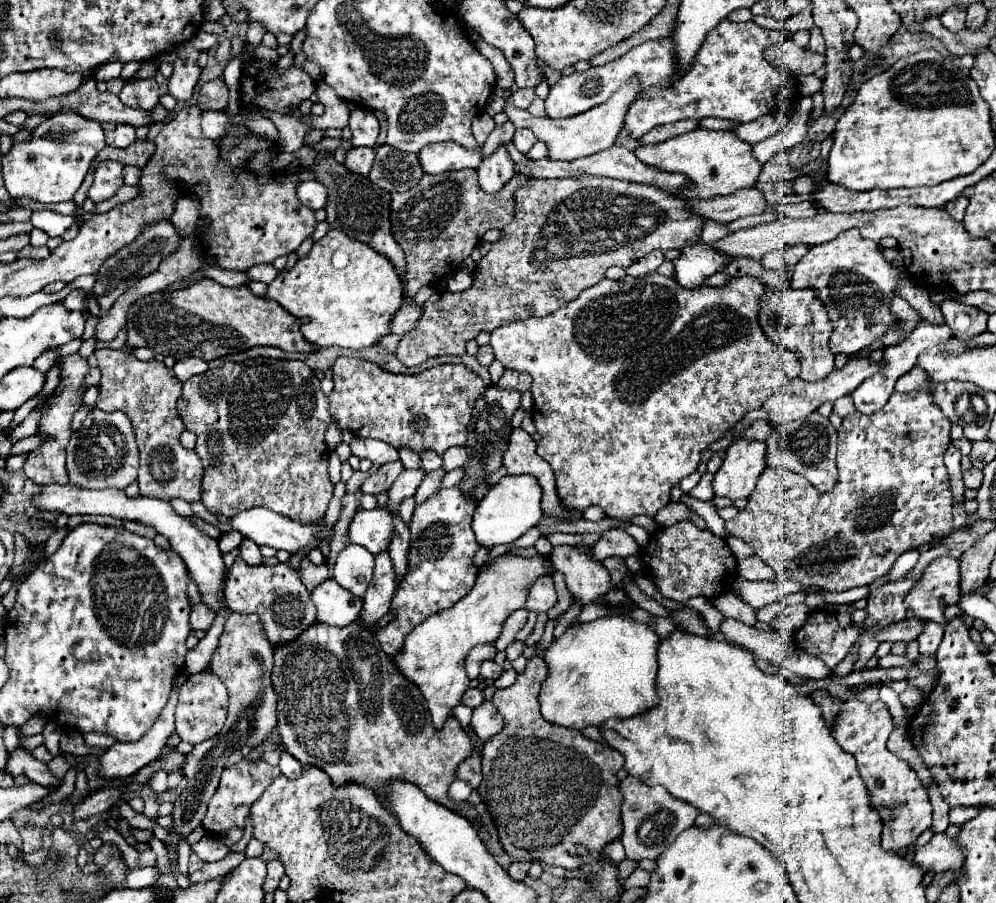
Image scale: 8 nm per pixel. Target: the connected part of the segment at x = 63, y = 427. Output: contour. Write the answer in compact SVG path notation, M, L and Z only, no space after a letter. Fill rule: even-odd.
M78 352L74 354L68 354L68 356L58 356L54 366L60 368L60 382L58 382L58 388L54 390L54 394L50 394L48 398L40 400L38 406L32 410L32 412L40 412L40 424L38 424L38 434L44 438L44 442L28 452L28 458L22 466L22 472L26 478L30 478L32 482L36 484L66 484L68 482L68 472L66 472L66 466L64 466L64 448L72 436L72 416L74 412L84 404L82 402L82 396L84 396L84 378L90 370L88 366L88 358L86 356L80 356Z

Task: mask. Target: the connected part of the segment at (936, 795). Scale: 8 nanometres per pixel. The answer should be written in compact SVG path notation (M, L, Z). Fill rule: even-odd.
M932 784L930 786L930 792L928 792L928 796L930 796L930 802L932 802L932 806L934 806L934 816L932 816L932 832L934 834L940 834L940 832L944 832L946 828L948 828L948 804L944 804L944 800L942 800L942 796L940 796L940 792L938 792L938 788L936 788L936 784Z

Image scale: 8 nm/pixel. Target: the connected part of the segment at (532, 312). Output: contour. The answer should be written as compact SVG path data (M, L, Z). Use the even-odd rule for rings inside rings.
M580 176L580 178L558 178L558 180L530 180L522 190L516 192L516 214L514 214L514 220L502 228L502 238L492 244L492 250L482 256L476 264L474 272L474 282L470 290L466 290L464 294L450 294L450 292L434 292L426 304L424 304L424 310L422 310L422 318L414 324L414 328L410 332L406 332L396 348L396 356L398 360L404 364L404 366L418 366L422 364L424 360L432 358L432 356L444 356L444 354L454 354L454 356L462 356L466 352L466 342L468 340L474 340L478 332L492 332L494 328L506 324L506 322L512 322L512 320L524 320L528 316L546 316L550 312L554 312L556 308L560 308L562 304L574 300L582 290L598 284L602 278L604 278L604 272L606 268L610 266L630 266L634 260L646 256L648 252L652 250L668 250L668 248L682 248L690 242L694 242L696 238L700 238L700 230L702 230L702 220L704 218L698 218L694 216L690 210L684 208L682 200L680 198L674 198L670 196L668 192L660 192L658 188L654 186L646 186L646 184L634 184L634 182L624 182L624 180L610 180L610 178L602 178L602 176Z

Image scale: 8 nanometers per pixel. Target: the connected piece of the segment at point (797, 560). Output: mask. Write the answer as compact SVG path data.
M914 390L914 392L906 392L906 394L894 392L882 410L878 410L870 416L866 416L862 412L854 412L844 418L844 422L838 430L838 482L836 482L834 490L820 494L810 482L806 482L802 476L796 476L794 472L788 472L786 468L766 468L762 472L754 492L748 498L748 506L744 510L740 510L736 518L726 522L726 530L728 530L728 534L734 534L734 536L740 536L742 540L746 540L754 548L754 554L776 570L778 578L792 578L794 582L800 582L804 586L818 586L818 588L830 590L830 592L844 592L854 586L868 586L874 580L886 576L900 554L904 554L908 550L916 550L922 544L928 544L932 540L944 538L954 530L952 512L950 512L952 498L950 498L950 486L948 486L948 472L944 466L944 454L952 442L950 428L952 428L952 422L934 404L928 390Z

